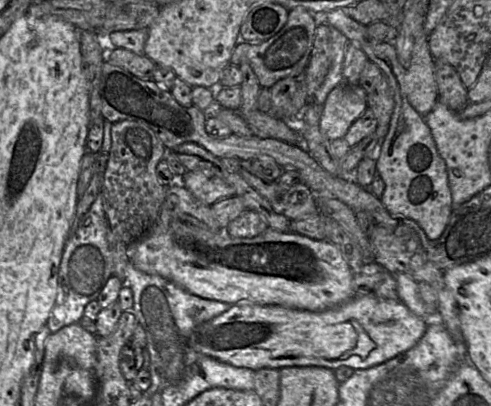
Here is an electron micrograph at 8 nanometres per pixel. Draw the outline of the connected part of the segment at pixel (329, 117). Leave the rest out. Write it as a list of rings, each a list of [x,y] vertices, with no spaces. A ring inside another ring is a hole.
[[[342,83],[337,85],[328,95],[321,109],[321,132],[331,141],[344,138],[351,125],[368,108],[367,93],[360,85]]]

